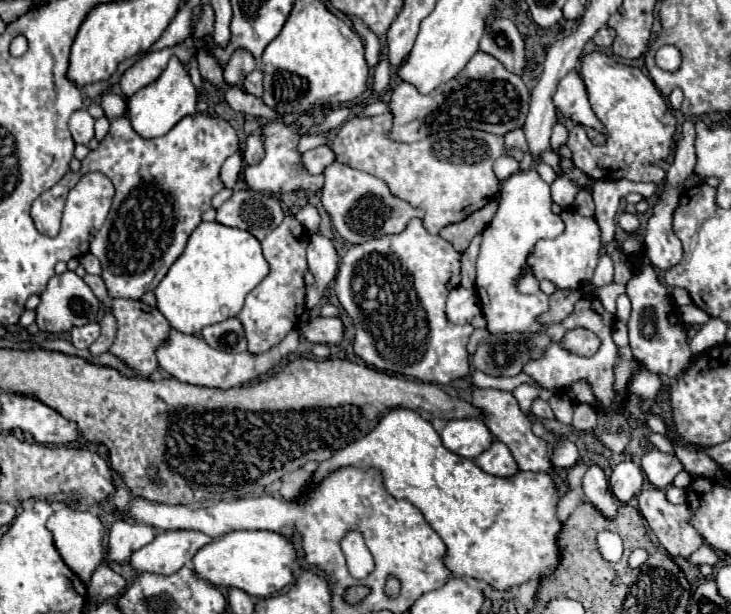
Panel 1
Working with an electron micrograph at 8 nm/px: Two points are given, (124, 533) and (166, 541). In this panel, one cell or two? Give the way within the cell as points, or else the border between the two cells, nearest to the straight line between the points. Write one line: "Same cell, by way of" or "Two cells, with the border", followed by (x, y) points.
Two cells, with the border (128, 566), (131, 554), (152, 542), (157, 532)

